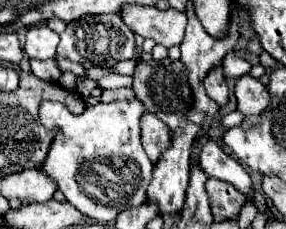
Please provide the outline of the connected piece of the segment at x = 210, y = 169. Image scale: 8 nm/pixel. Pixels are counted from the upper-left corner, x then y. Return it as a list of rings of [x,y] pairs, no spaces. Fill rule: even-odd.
[[[212,140],[206,142],[206,146],[200,150],[198,164],[208,178],[218,178],[218,180],[230,182],[246,196],[246,202],[254,202],[252,180],[250,180],[248,172],[232,156],[228,156],[216,142],[212,142]]]

